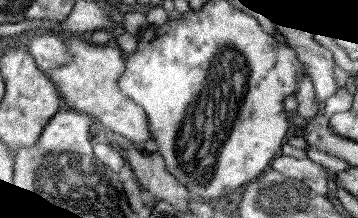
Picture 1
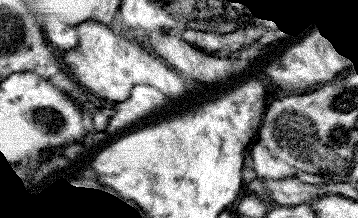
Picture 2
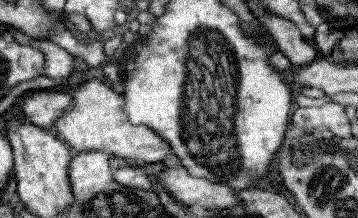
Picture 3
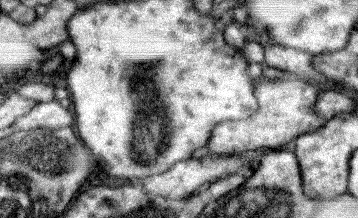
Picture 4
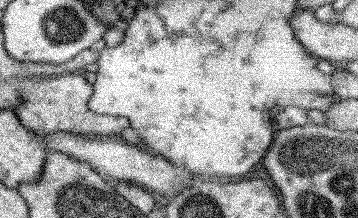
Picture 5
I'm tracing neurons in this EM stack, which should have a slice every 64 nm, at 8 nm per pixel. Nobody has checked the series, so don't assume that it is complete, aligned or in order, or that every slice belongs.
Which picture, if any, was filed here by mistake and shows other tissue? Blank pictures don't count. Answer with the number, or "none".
none

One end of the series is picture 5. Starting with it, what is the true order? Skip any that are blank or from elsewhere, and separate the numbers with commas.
5, 2, 4, 1, 3

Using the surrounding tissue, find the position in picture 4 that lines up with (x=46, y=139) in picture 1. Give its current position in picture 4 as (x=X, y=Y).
(x=288, y=186)

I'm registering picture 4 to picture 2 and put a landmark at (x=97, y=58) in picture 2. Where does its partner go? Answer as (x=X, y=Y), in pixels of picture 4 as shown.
(x=301, y=107)

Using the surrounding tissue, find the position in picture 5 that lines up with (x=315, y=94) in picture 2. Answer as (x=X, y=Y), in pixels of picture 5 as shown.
(x=286, y=194)

